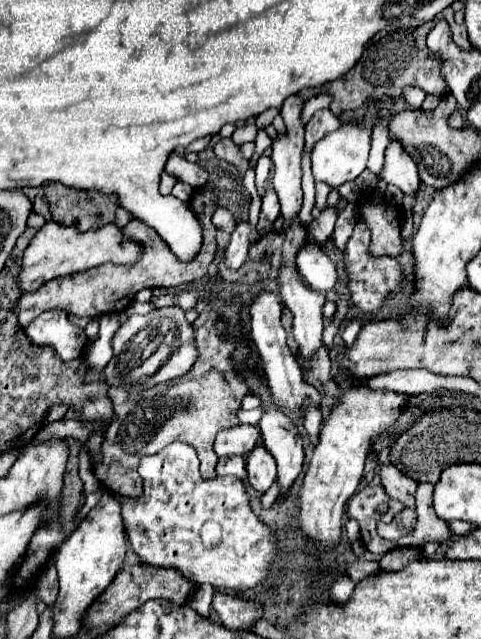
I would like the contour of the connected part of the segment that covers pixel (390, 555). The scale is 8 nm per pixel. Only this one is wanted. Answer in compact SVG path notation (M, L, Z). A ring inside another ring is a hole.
M396 548L382 556L380 568L382 570L402 570L418 558L422 558L422 552L418 548Z

